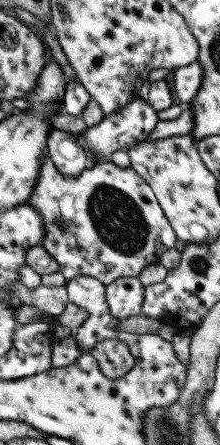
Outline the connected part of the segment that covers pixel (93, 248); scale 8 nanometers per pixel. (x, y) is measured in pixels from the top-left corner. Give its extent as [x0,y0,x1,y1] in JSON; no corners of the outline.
[28,154,176,287]

